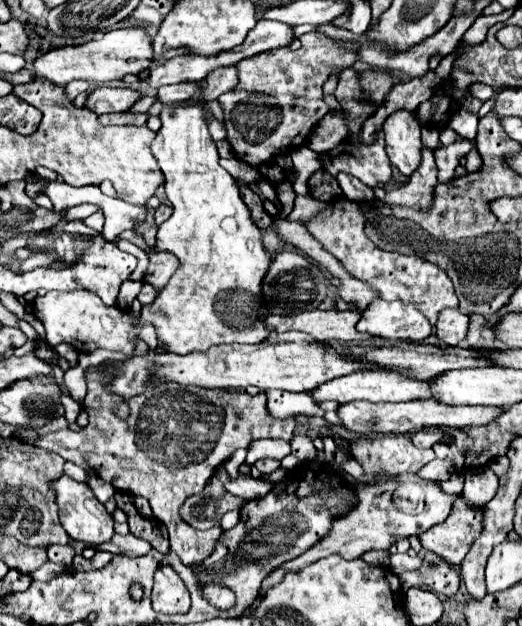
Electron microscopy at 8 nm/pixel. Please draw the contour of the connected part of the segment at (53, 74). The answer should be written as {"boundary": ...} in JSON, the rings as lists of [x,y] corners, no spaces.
{"boundary":[[[112,29],[104,33],[102,39],[92,39],[82,45],[54,47],[40,53],[32,61],[32,73],[36,79],[48,79],[56,85],[66,85],[74,79],[84,79],[90,83],[106,83],[112,79],[122,79],[126,73],[142,73],[156,63],[152,57],[150,35],[144,29]]]}

